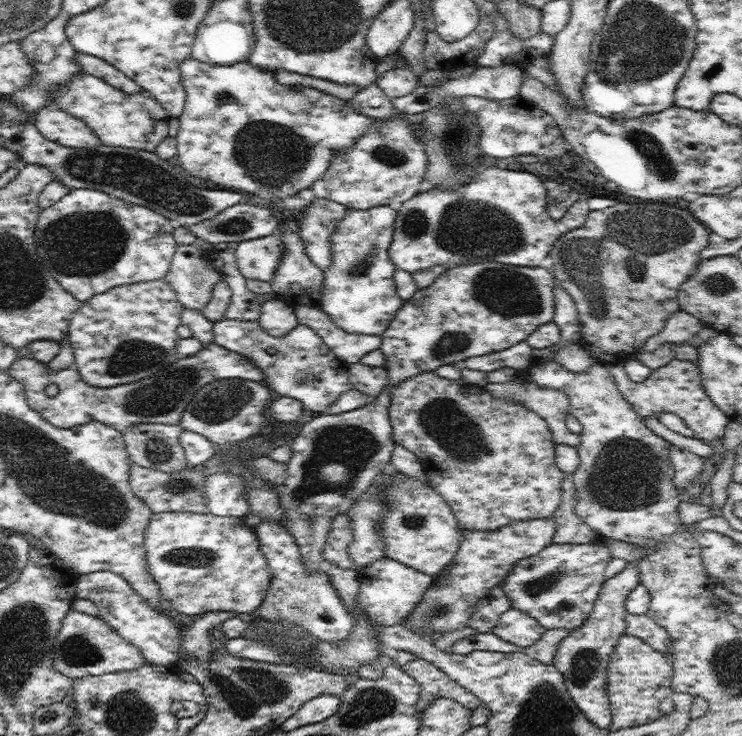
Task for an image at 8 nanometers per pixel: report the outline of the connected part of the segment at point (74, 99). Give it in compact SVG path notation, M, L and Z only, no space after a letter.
M74 74L74 78L58 86L53 100L60 110L83 120L98 136L102 145L127 147L154 152L160 142L169 136L168 111L148 92L126 94L96 76Z

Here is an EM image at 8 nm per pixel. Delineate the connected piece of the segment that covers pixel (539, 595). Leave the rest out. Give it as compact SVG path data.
M597 542L588 544L554 544L532 558L520 560L510 569L501 587L510 599L511 607L529 614L544 629L567 629L572 632L590 617L605 581L605 568L611 560L609 549Z

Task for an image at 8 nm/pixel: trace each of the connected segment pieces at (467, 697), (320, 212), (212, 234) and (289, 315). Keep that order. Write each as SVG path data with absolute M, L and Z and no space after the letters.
M416 657L402 667L420 685L416 708L422 712L429 704L439 698L454 699L470 710L481 704L481 700L467 688L460 686L435 664Z
M315 198L299 213L300 236L308 258L323 272L332 260L331 234L335 226L346 216L347 209L339 202L327 198Z
M240 202L226 208L216 216L203 220L202 222L191 224L189 231L195 234L198 240L208 242L216 247L225 243L239 243L244 239L252 240L258 237L265 237L274 234L278 230L278 219L272 216L268 209L255 205L247 205Z
M274 297L263 298L259 324L272 336L283 337L299 324L295 307Z

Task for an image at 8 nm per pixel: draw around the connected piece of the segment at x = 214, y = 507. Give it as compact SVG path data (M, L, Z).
M221 473L206 476L202 494L206 498L208 513L222 517L243 517L250 513L248 500L244 496L242 478L234 474Z

